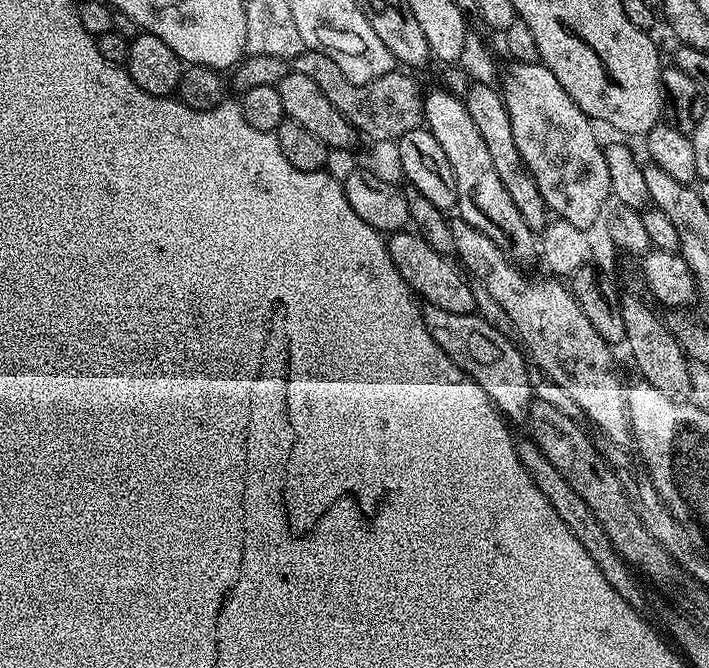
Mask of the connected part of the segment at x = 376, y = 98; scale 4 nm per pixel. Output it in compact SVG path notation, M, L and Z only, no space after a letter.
M312 49L299 54L292 68L313 79L334 108L347 118L357 133L370 138L369 141L397 141L423 123L424 92L412 77L404 74L405 71L393 70L368 83L353 84L333 59Z

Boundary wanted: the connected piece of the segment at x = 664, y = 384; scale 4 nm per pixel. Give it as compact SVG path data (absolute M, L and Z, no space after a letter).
M624 294L620 297L622 318L626 322L624 344L632 351L632 360L647 384L662 390L667 396L683 397L689 391L693 378L690 361L684 355L682 346L675 340L674 334L664 325L663 319L658 314L656 317L655 310L647 308L638 297L640 296L636 294Z

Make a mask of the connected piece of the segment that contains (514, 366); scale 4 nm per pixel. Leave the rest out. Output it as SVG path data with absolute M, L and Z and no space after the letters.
M433 304L424 308L424 321L426 330L430 330L430 338L434 338L434 342L446 350L447 356L468 377L478 382L482 390L486 390L499 412L503 412L509 421L527 421L534 399L532 376L528 373L529 361L516 340L507 340L477 314L450 314L450 310L438 310L438 306Z

